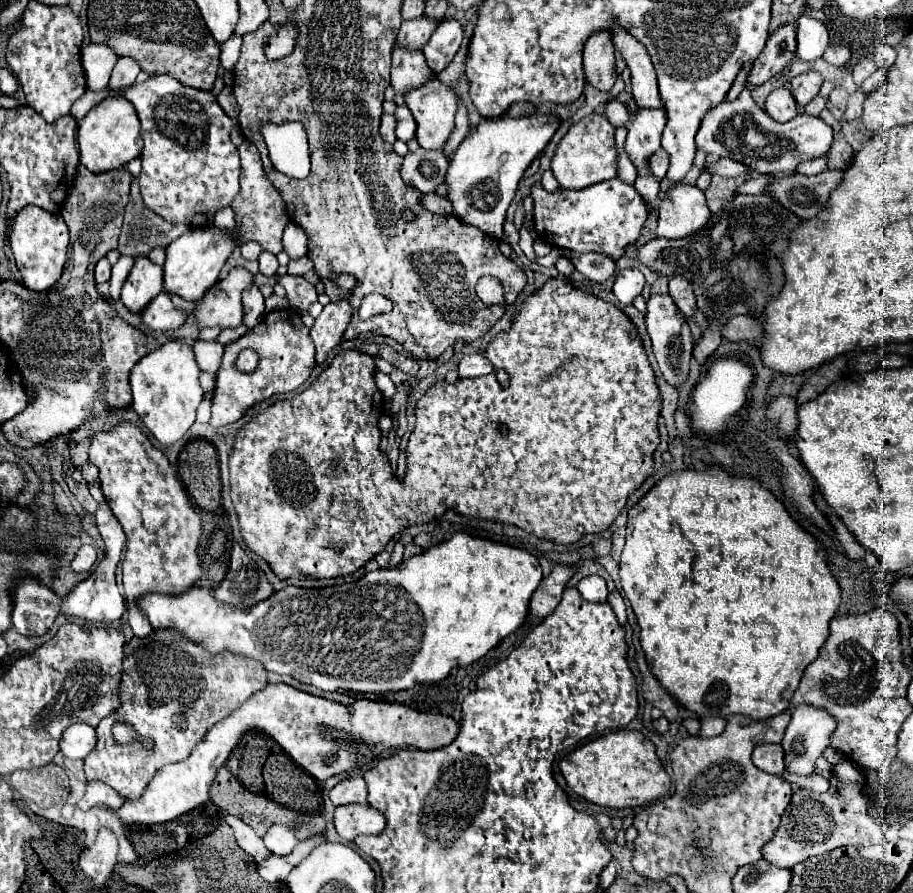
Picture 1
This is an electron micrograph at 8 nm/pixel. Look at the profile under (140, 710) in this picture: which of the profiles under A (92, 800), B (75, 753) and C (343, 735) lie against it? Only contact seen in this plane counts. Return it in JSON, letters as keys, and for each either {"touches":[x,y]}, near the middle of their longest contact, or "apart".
{"A":{"touches":[110,786]},"B":{"touches":[95,743]},"C":{"touches":[195,745]}}

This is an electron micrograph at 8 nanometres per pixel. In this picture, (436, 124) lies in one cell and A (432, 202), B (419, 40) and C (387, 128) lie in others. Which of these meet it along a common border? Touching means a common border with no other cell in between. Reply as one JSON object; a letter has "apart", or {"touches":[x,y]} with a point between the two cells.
{"A":"apart","B":"apart","C":"apart"}

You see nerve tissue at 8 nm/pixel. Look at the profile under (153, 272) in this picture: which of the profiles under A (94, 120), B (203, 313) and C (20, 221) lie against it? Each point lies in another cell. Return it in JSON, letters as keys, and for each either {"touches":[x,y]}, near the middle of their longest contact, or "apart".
{"A":"apart","B":"apart","C":"apart"}

